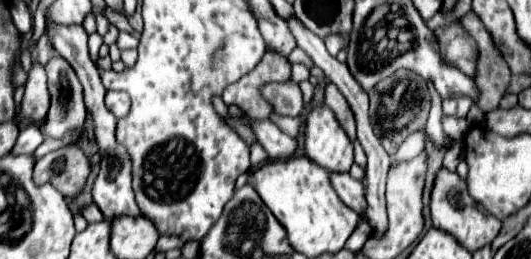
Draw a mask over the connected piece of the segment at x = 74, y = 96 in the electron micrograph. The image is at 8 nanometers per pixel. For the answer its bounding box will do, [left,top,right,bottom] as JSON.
[41,56,87,138]

